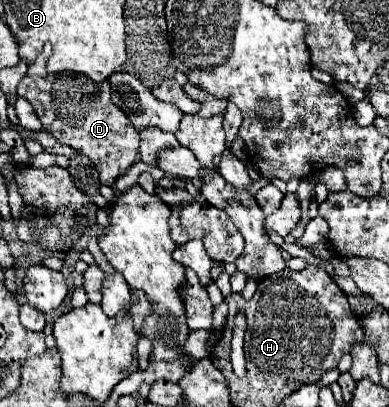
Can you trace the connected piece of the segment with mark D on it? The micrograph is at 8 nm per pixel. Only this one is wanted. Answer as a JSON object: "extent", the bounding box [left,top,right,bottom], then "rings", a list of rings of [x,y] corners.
{"extent":[18,45,140,185],"rings":[[[50,45],[28,67],[18,85],[18,95],[24,95],[34,107],[34,113],[42,121],[44,129],[62,145],[70,145],[78,153],[92,159],[100,173],[102,185],[114,185],[114,181],[138,161],[140,136],[125,113],[110,101],[108,81],[94,83],[86,75],[78,73],[46,73],[46,59]]]}

